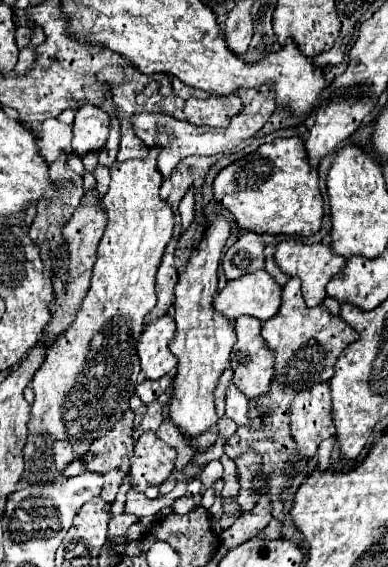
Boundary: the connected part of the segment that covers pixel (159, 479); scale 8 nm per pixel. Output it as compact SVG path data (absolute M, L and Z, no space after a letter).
M146 431L134 445L130 459L130 481L132 487L144 491L150 485L162 485L176 463L176 449L164 443L154 431Z

